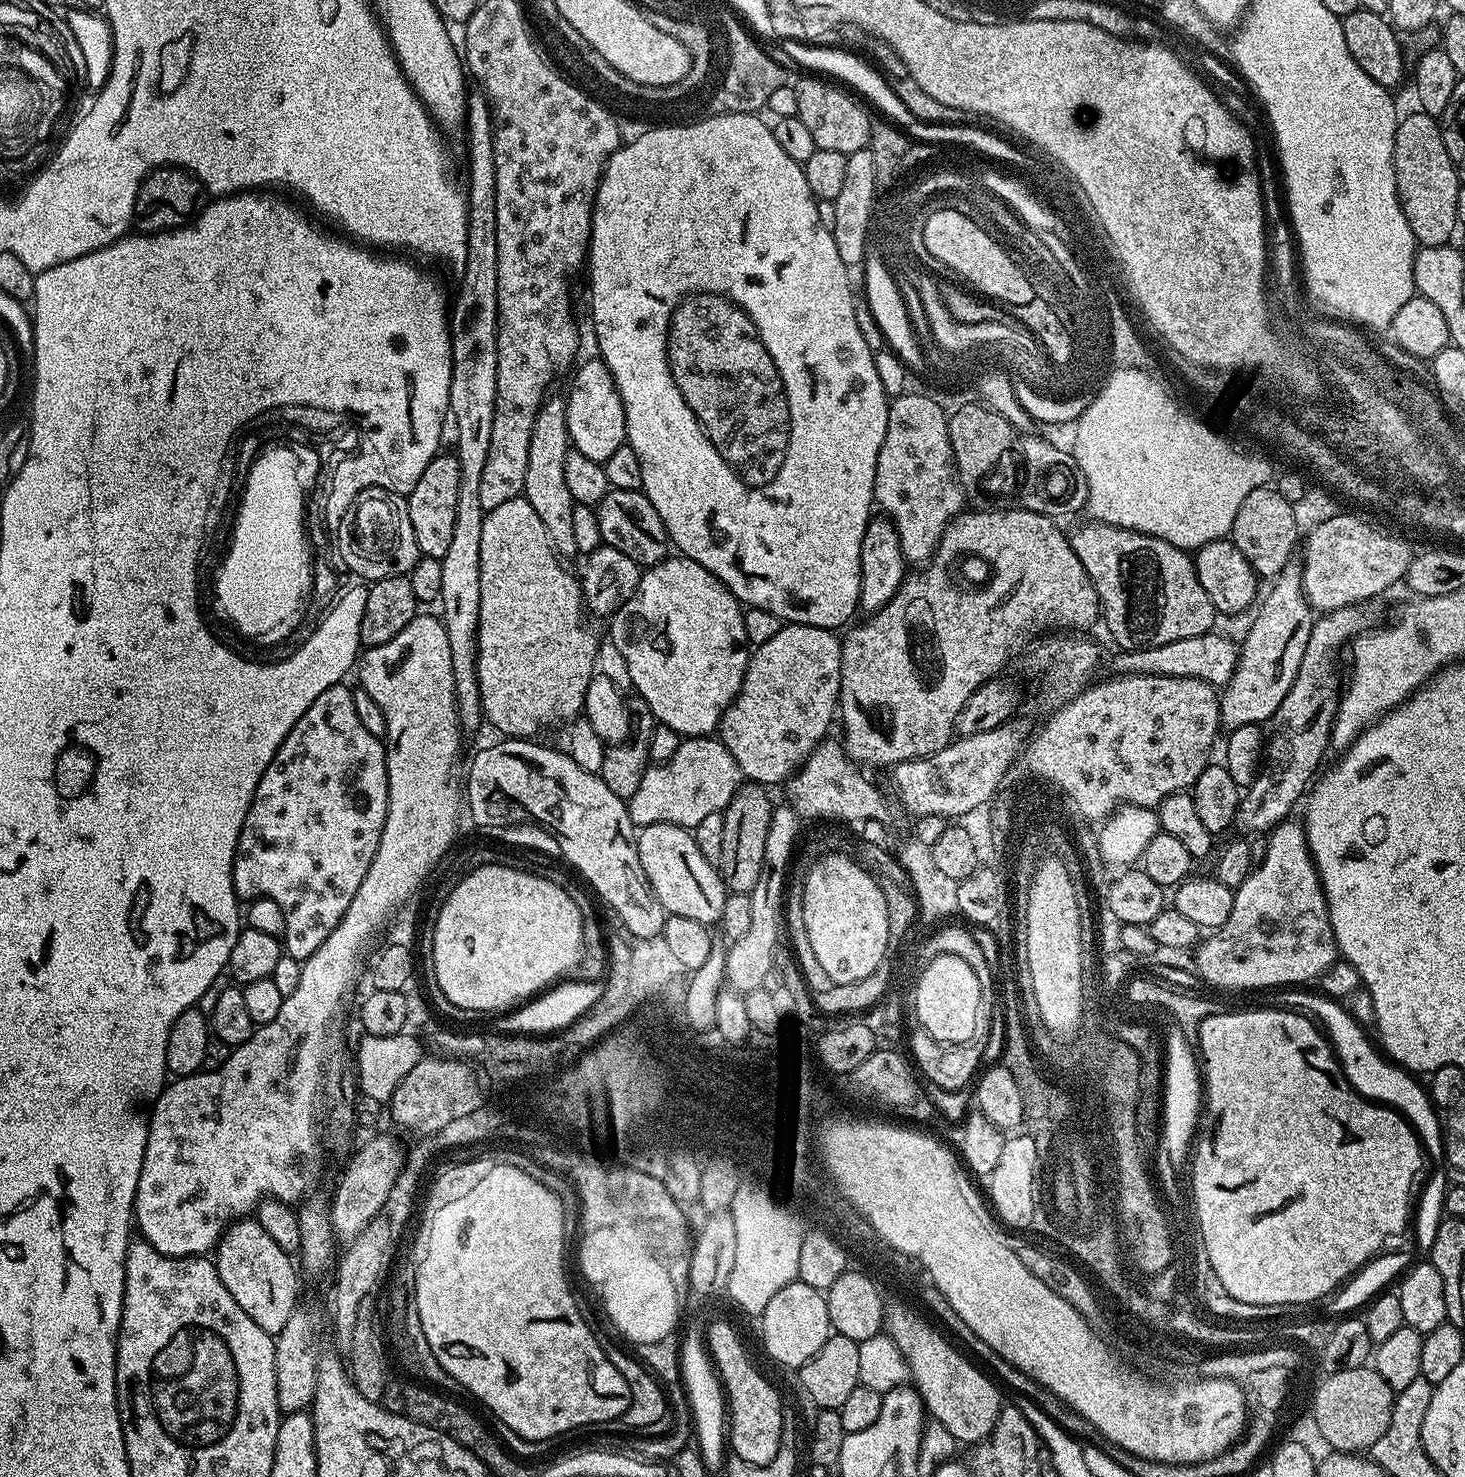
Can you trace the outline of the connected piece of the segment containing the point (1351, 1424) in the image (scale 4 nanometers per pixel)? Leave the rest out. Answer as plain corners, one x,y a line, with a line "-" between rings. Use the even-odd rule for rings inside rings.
1372,1366
1338,1370
1325,1377
1312,1396
1312,1416
1321,1438
1332,1452
1367,1453
1390,1426
1392,1388

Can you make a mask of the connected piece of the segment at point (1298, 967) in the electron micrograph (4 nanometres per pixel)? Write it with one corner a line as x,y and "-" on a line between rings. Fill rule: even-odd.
1296,818
1283,820
1267,833
1266,840
1268,849
1264,857
1261,860
1259,857
1246,882
1234,889
1236,901
1230,910
1230,918
1209,935
1212,937
1208,941
1204,940
1195,949
1194,968
1205,985
1213,984
1216,988
1276,988
1279,984
1316,982
1338,959
1324,887
1312,860
1312,851
1308,849
1303,823

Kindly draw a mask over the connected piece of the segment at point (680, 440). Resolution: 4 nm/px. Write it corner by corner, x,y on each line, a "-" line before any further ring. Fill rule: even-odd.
727,111
718,118
707,117
707,123
700,124
700,128
652,132
652,136
644,136
644,140
632,136
608,159
592,207
592,237
588,243
586,257
588,284
592,287
592,328
596,331
596,344
600,347
599,359
608,365
618,394
622,398
626,418
626,442
634,450
634,454
638,454
638,463
642,465
642,491
654,506
654,510
658,510
658,518
662,518
675,551
681,556
689,556
691,560
698,562
698,566
706,566
710,574
718,577
736,595
741,605
770,610
770,614
777,616
781,622
840,630
852,615
857,615
860,606
862,534
866,534
868,521
874,516
874,478
878,466
878,450
882,450
882,442
886,438
890,396
884,393
884,380
876,369
877,357
870,350
870,346
866,346
866,338
862,338
862,330
858,330
858,321
854,318
853,277
849,275
849,267
841,263
832,232
826,230
826,226
822,226
821,220
818,219
817,199
813,196
810,186
806,186
804,169
798,162
794,162
794,158
790,158
790,154
786,154
786,150
782,150
782,146
778,146
771,127
767,123
764,125
758,117
760,116
746,112

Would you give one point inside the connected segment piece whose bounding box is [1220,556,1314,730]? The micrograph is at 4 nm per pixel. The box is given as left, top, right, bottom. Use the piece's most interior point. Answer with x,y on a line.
1270,654

